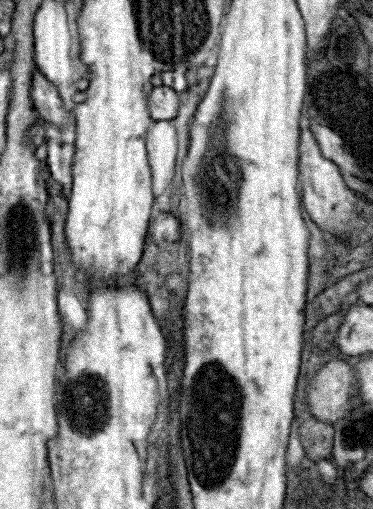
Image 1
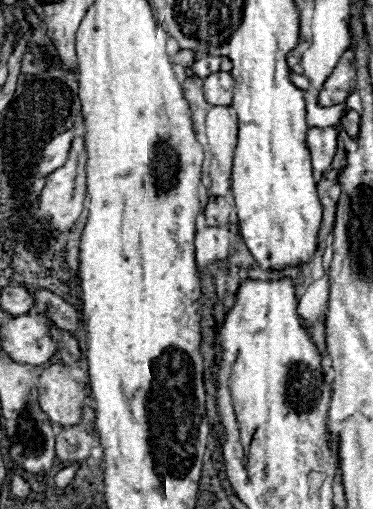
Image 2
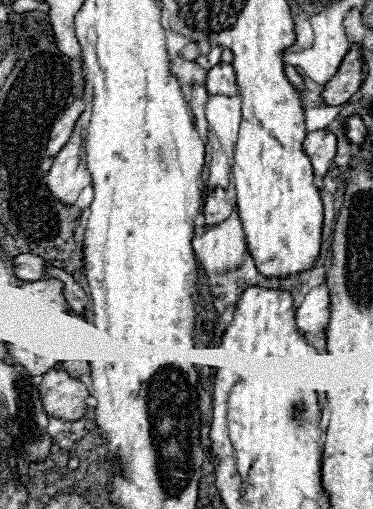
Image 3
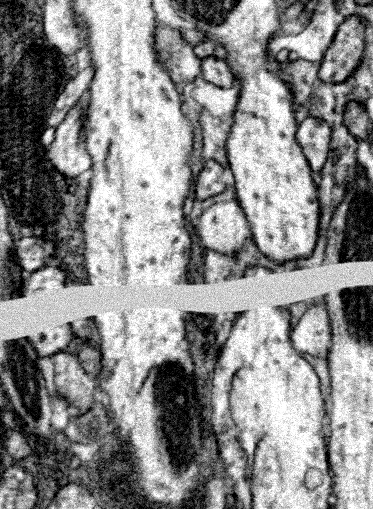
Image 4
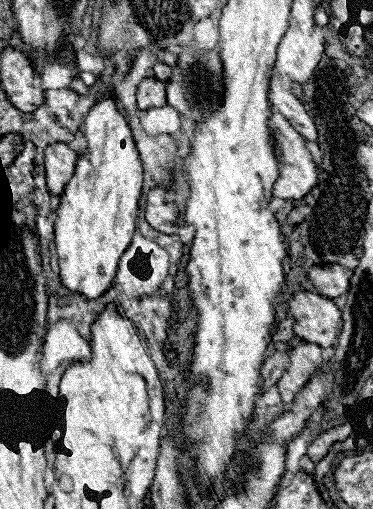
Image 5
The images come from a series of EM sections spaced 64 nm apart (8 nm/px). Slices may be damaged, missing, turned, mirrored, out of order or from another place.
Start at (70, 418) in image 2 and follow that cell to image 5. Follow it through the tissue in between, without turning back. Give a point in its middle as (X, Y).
(305, 360)

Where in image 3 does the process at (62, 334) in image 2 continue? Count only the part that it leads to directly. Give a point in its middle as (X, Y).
(74, 365)

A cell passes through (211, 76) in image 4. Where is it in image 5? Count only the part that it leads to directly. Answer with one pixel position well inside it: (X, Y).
(150, 92)

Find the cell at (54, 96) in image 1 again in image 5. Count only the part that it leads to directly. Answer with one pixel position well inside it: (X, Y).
(21, 84)

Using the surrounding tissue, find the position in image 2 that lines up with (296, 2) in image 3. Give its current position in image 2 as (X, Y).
(295, 4)

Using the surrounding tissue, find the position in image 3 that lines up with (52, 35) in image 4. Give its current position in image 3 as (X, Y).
(58, 41)

